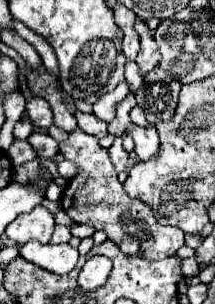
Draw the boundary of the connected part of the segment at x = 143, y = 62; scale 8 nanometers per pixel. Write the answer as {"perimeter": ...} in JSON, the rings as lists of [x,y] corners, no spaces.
{"perimeter":[[[139,17],[135,19],[135,31],[141,37],[141,51],[139,51],[135,61],[141,67],[143,75],[145,75],[147,71],[151,71],[159,63],[159,47],[155,43],[153,33],[149,31],[147,23],[143,19],[139,19]]]}

